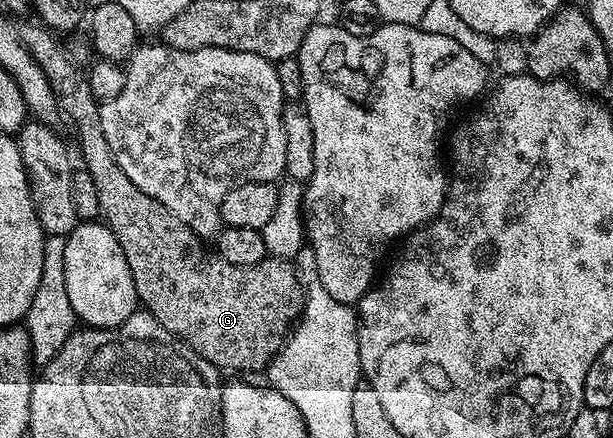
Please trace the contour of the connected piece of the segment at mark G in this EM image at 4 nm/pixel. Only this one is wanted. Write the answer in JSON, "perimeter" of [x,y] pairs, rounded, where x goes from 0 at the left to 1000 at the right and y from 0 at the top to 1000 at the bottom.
{"perimeter":[[[67,53],[28,59],[29,84],[42,114],[52,126],[55,142],[72,162],[72,180],[88,210],[95,231],[100,265],[121,276],[121,304],[127,311],[127,340],[134,347],[132,374],[150,400],[150,418],[157,418],[157,454],[163,454],[165,502],[189,537],[196,564],[202,573],[202,591],[209,591],[209,619],[215,619],[215,646],[227,689],[235,694],[237,712],[245,715],[268,744],[276,760],[287,765],[339,829],[356,836],[357,845],[383,842],[383,854],[408,856],[432,845],[447,813],[460,799],[467,772],[473,767],[483,735],[493,721],[496,703],[496,653],[486,616],[471,594],[436,584],[432,596],[416,605],[387,605],[372,600],[354,582],[336,580],[331,543],[321,541],[305,514],[274,473],[254,463],[248,445],[235,445],[196,390],[196,372],[183,354],[176,336],[176,317],[170,317],[170,299],[163,290],[162,231],[150,217],[150,199],[144,199],[142,160],[126,158],[108,132],[101,114],[96,78],[80,68]]]}

